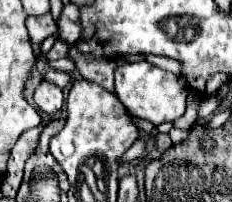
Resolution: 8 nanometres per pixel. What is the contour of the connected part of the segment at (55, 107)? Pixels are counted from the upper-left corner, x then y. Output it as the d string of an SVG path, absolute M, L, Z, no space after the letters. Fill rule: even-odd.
M49 81L39 83L33 99L35 99L35 105L47 115L53 115L63 107L63 91L55 83L49 83Z

